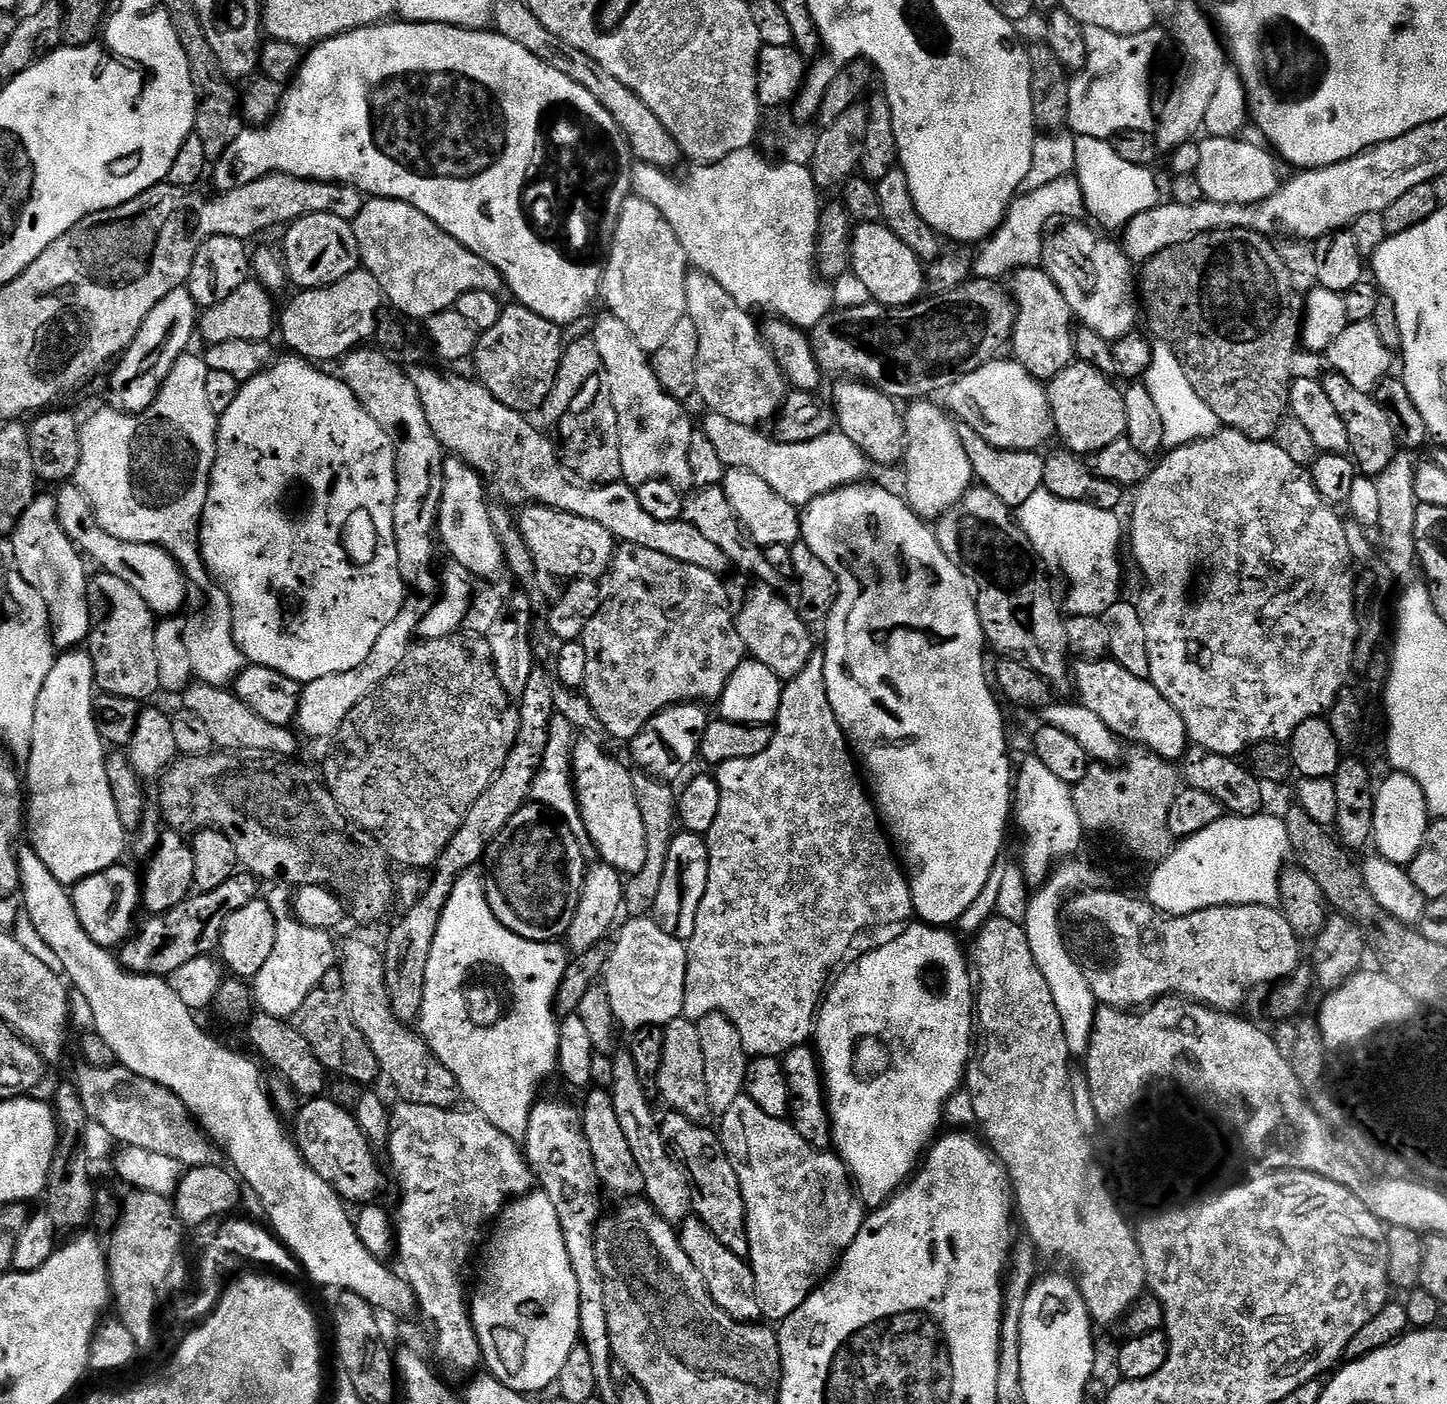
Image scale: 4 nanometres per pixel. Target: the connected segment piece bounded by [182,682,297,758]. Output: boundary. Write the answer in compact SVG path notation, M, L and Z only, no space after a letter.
M193 682L184 689L182 699L184 699L183 708L202 718L202 722L210 730L210 738L217 749L247 750L252 754L275 754L289 758L297 755L297 733L291 727L274 726L274 722L258 718L258 714L254 714L254 710L250 710L250 706L246 706L236 697L235 691L227 687L216 688L213 684Z

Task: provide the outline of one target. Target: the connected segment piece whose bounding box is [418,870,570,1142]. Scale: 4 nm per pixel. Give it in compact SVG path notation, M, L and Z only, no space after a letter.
M473 870L462 874L462 878L458 878L458 882L442 910L442 918L438 922L438 934L434 934L434 947L430 949L430 962L426 966L426 994L422 998L418 1031L438 1058L438 1062L442 1062L442 1066L446 1066L446 1070L450 1070L450 1074L454 1074L454 1078L458 1078L461 1097L465 1101L469 1100L467 1103L475 1111L481 1112L488 1122L494 1122L494 1126L498 1126L498 1130L502 1130L502 1134L506 1134L511 1140L517 1142L523 1142L528 1133L532 1105L538 1099L536 1087L552 1071L555 1073L558 1068L561 1021L556 1015L556 991L562 982L562 974L567 970L569 963L570 956L563 943L527 940L510 930L506 930L506 926L502 926L502 922L498 922L498 918L494 918L494 910L490 910L490 902L484 893L484 878L479 871Z

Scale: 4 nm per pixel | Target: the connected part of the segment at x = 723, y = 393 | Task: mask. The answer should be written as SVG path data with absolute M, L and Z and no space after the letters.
M689 271L686 306L687 316L698 326L696 396L704 399L708 412L717 412L739 424L764 426L760 424L779 413L790 385L764 340L761 325L755 324L753 313L734 302L720 283L705 272Z

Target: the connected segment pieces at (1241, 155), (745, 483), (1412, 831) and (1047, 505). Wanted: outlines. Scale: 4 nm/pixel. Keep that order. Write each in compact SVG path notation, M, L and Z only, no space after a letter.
M1212 136L1201 139L1199 146L1202 154L1196 177L1198 182L1202 182L1205 200L1219 204L1261 204L1282 187L1282 179L1276 173L1277 161L1267 147L1264 149L1256 144L1247 144L1244 138Z
M741 468L727 469L722 487L734 514L743 525L743 531L762 549L772 550L782 547L783 544L791 546L801 539L801 509L786 502L786 498L782 498L782 494L778 494L778 490L772 489L767 482L762 482L758 474L750 474L750 470Z
M1392 770L1389 773L1381 784L1379 781L1376 788L1372 831L1374 848L1390 862L1407 866L1418 854L1430 823L1426 794L1422 794L1422 786L1418 786L1418 782L1414 782L1414 778L1410 778L1406 772Z
M1044 487L1038 490L1038 494L1033 494L1026 502L1022 502L1022 506L1018 509L1018 523L1026 534L1026 538L1030 538L1034 550L1040 555L1041 560L1051 565L1053 569L1056 567L1064 575L1064 580L1068 583L1068 597L1062 600L1062 604L1073 616L1082 614L1103 616L1104 611L1121 595L1120 520L1118 517L1116 512L1102 510L1093 504L1054 498L1054 494L1047 492Z

